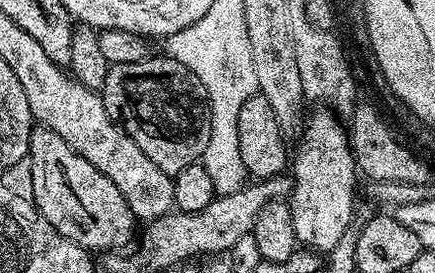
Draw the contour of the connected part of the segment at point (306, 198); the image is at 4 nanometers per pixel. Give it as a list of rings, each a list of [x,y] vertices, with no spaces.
[[[317,109],[313,116],[304,120],[301,134],[296,140],[297,152],[291,155],[291,178],[293,190],[287,202],[291,209],[291,217],[295,221],[295,237],[302,248],[314,253],[328,253],[333,250],[349,226],[355,223],[353,217],[353,194],[357,191],[359,172],[349,146],[349,133],[346,124],[332,110]]]

